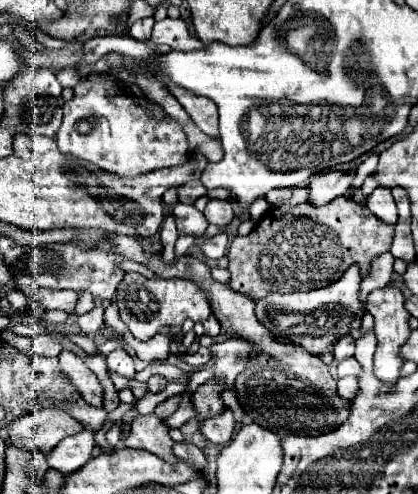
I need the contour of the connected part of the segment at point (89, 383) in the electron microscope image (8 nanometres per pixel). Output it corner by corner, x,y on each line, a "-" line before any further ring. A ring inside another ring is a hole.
63,350
59,354
59,366
61,366
63,374
67,376
67,380
79,390
79,394
83,396
85,402
89,402
93,406
101,406
103,388
101,388
97,376
73,352

